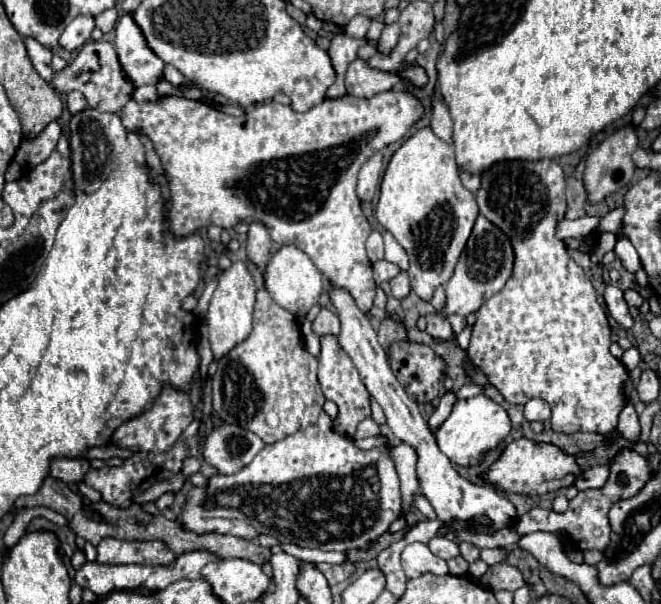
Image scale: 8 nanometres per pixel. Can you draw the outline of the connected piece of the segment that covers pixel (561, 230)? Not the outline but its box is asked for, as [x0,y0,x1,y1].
[556,216,598,240]

